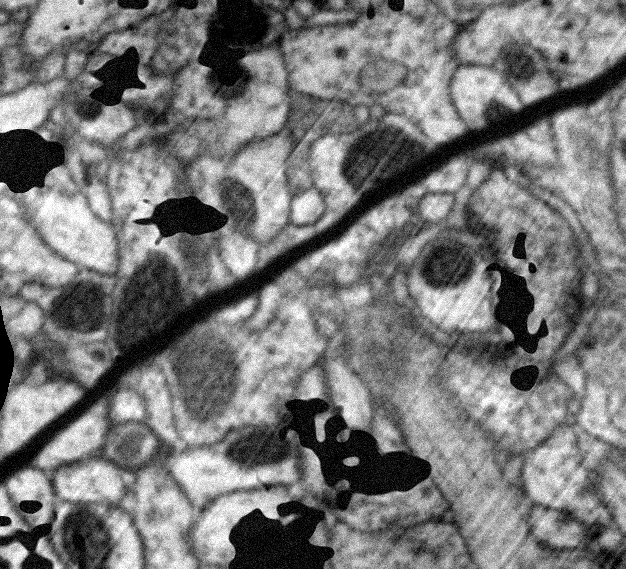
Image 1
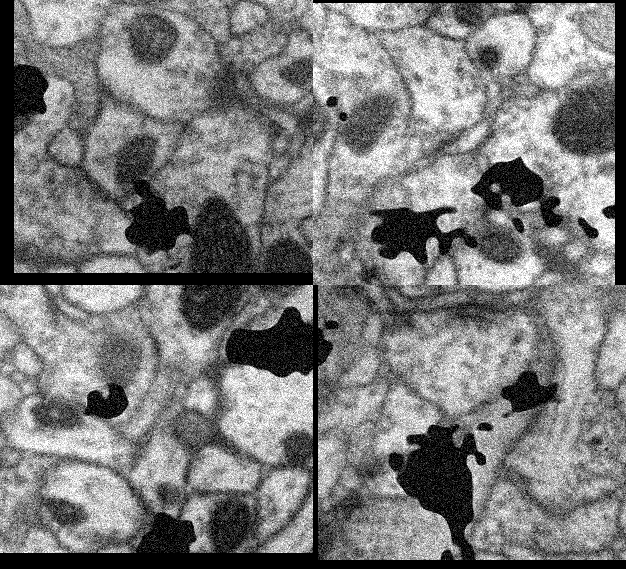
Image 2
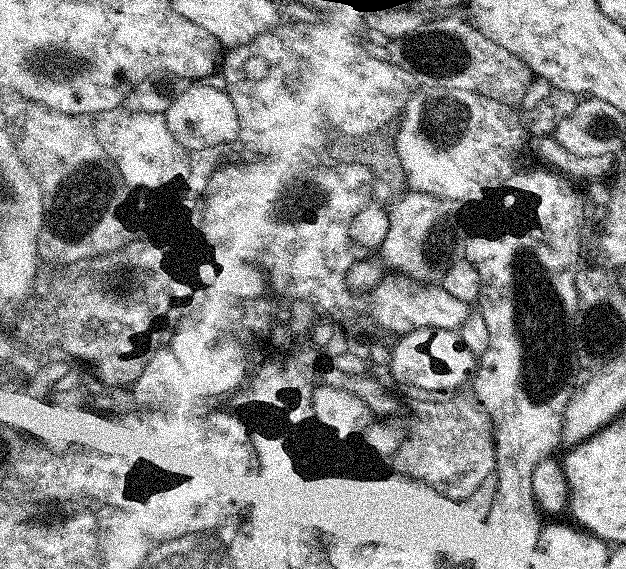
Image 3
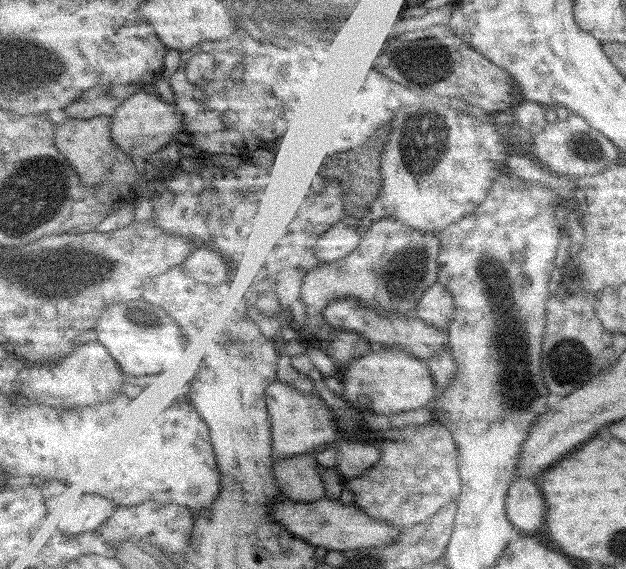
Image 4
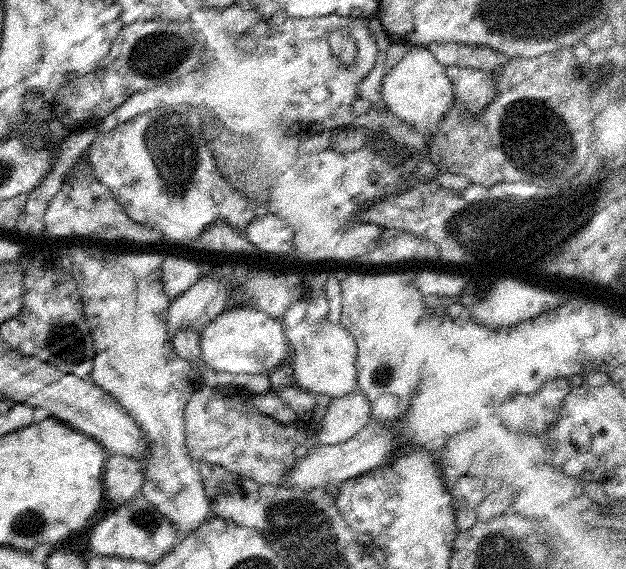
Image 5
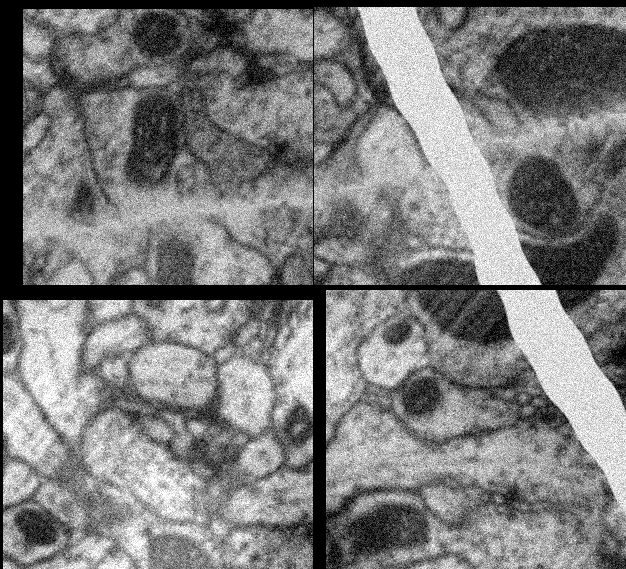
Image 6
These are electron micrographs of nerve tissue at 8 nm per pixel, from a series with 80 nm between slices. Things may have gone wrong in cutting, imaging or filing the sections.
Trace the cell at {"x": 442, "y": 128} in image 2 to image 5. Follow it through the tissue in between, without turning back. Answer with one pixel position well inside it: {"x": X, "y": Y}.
{"x": 471, "y": 89}

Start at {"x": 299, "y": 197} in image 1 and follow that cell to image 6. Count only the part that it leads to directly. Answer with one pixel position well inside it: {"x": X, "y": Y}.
{"x": 244, "y": 225}

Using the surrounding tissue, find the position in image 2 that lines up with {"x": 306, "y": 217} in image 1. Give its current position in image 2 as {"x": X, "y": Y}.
{"x": 71, "y": 160}

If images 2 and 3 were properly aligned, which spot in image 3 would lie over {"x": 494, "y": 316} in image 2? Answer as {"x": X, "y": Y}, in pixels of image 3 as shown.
{"x": 196, "y": 422}

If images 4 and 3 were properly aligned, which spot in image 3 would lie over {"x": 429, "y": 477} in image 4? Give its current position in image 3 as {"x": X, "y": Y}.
{"x": 463, "y": 453}

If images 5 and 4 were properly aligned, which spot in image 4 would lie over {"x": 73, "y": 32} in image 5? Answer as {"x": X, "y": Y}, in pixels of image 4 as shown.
{"x": 501, "y": 23}

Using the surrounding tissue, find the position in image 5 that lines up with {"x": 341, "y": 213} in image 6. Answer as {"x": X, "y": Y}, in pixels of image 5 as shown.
{"x": 374, "y": 174}

